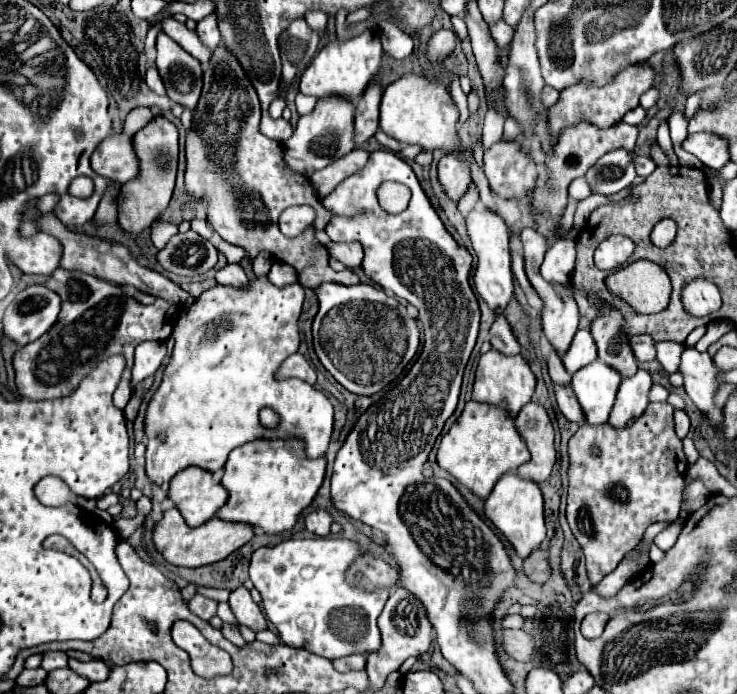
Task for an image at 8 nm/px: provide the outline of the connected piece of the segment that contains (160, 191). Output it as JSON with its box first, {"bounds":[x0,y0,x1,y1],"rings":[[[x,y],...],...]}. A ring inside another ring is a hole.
{"bounds":[119,116,177,234],"rings":[[[155,116],[147,126],[143,126],[133,136],[135,154],[141,160],[141,172],[133,182],[121,186],[119,194],[119,224],[123,230],[139,234],[149,228],[153,220],[157,220],[167,208],[177,174],[177,128],[163,116]]]}

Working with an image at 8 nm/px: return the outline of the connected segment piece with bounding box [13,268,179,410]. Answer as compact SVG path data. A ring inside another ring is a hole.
M57 268L45 286L59 294L61 312L47 334L15 352L13 368L19 394L29 400L65 398L79 386L79 382L95 368L97 362L111 354L123 354L127 366L113 402L119 410L123 410L131 398L129 380L135 346L145 340L167 340L179 308L165 300L155 300L153 304L143 306L137 300L125 296L117 284L99 280L79 270ZM167 324L171 324L171 328Z

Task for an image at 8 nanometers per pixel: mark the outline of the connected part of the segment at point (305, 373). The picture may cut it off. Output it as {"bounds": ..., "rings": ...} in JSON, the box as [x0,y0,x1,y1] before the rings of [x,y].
{"bounds":[277,352,317,384],"rings":[[[297,352],[293,356],[289,356],[277,370],[277,378],[299,378],[307,384],[315,384],[317,376],[315,370],[307,364],[307,360]]]}

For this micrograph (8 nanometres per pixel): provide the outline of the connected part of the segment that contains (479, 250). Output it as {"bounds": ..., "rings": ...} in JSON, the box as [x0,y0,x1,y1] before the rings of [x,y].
{"bounds":[467,210,513,314],"rings":[[[471,210],[467,214],[467,234],[471,238],[471,246],[477,256],[477,264],[473,270],[473,290],[479,298],[487,302],[487,306],[499,314],[505,310],[513,296],[513,274],[511,274],[511,256],[509,256],[509,228],[501,216],[489,210]]]}

